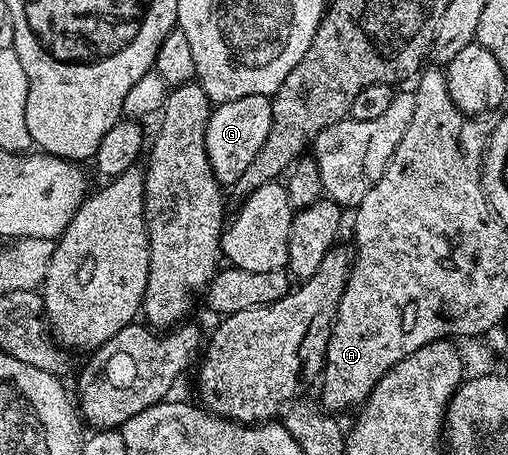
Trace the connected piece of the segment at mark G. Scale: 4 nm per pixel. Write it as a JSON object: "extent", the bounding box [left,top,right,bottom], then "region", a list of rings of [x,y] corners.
{"extent":[205,96,271,186],"region":[[[246,96],[212,107],[211,117],[205,126],[205,150],[220,185],[234,186],[237,178],[245,174],[249,162],[253,162],[261,146],[265,146],[270,125],[271,101],[266,96]]]}

